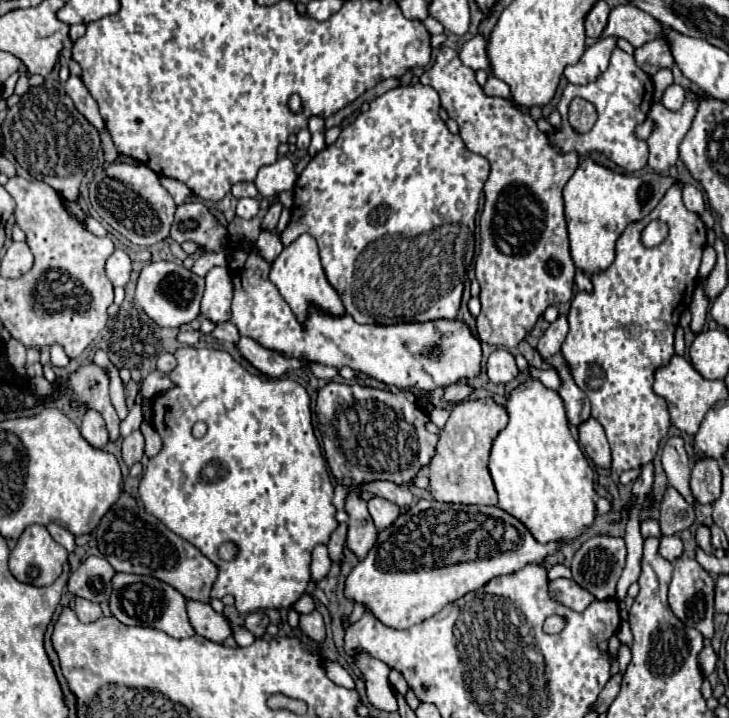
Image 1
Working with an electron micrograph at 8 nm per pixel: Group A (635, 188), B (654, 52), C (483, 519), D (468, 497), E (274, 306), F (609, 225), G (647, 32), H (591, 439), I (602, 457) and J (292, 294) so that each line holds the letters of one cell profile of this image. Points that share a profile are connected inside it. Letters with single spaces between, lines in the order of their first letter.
A F
B
C
D
E
G
H I
J

